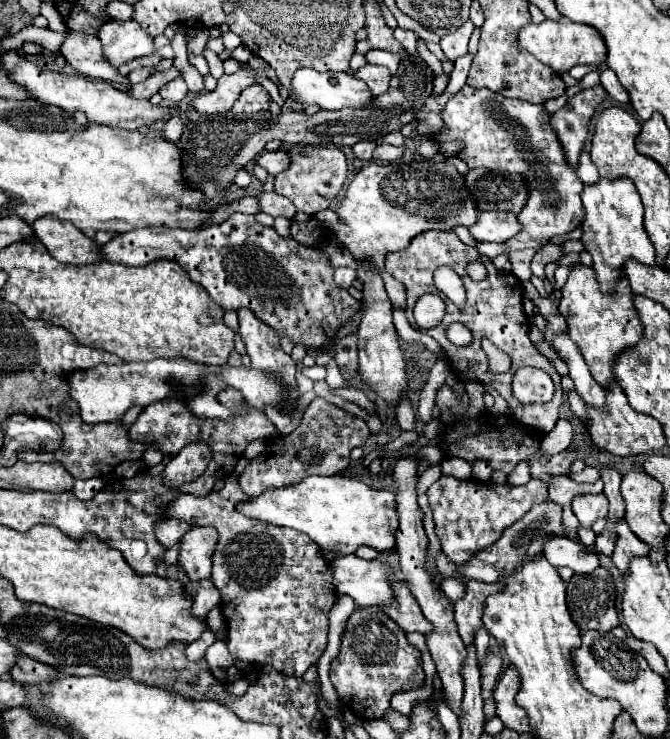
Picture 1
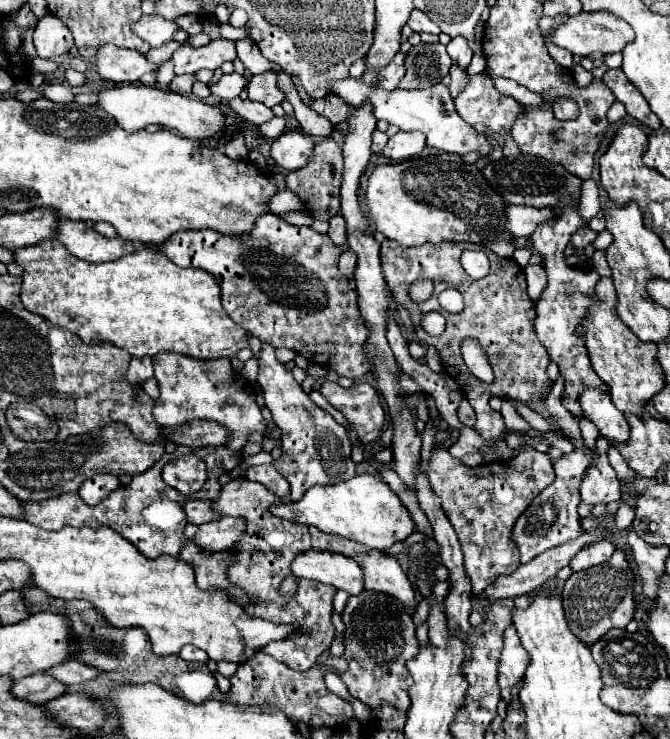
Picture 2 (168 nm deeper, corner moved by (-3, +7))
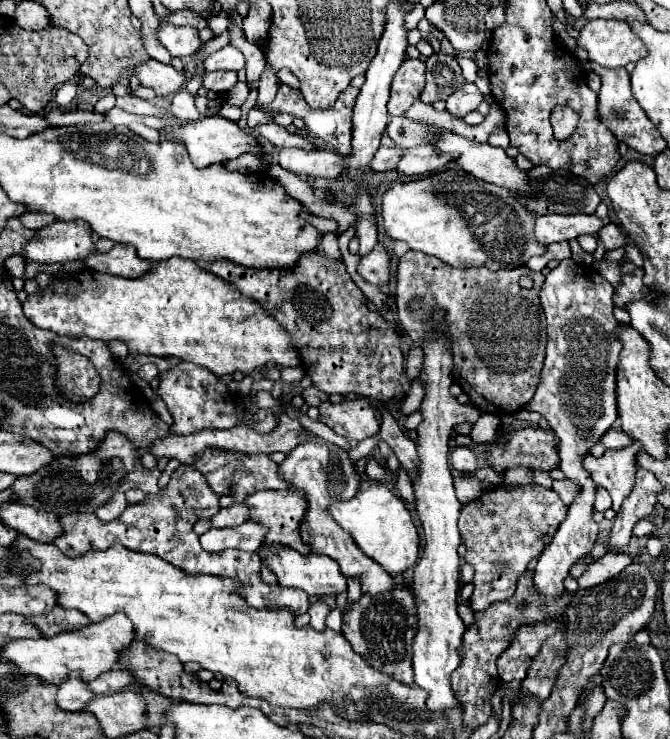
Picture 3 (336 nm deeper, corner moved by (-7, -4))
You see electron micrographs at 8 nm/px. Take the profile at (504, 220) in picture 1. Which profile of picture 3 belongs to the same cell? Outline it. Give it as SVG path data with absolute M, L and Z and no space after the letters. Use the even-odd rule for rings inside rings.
M542 215L536 219L536 239L544 245L550 245L554 241L570 241L580 235L596 235L608 223L608 217L600 219L598 215Z

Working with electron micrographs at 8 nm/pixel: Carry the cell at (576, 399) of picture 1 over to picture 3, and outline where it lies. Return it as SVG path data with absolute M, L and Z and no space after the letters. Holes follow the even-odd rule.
M598 487L594 509L596 509L596 511L606 511L606 509L610 509L610 507L612 507L612 499L610 499L608 491L606 491L606 489L602 489L602 487Z

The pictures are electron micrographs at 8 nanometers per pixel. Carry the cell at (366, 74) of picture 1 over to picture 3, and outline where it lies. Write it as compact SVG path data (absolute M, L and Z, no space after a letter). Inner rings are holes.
M420 59L404 61L392 79L388 113L404 115L412 107L412 103L420 97L424 85L426 85L424 61L420 61Z

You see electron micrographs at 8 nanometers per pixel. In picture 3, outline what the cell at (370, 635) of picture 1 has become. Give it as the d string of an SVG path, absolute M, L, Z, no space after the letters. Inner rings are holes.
M406 585L380 595L364 593L356 603L346 605L342 611L342 635L370 665L384 665L384 673L402 683L414 681L412 639L416 635L416 605Z

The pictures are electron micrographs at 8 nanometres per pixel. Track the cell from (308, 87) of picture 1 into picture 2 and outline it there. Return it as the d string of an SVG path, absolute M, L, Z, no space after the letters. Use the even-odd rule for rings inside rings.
M342 78L342 80L334 80L330 90L330 94L340 96L350 108L362 108L364 104L372 106L372 112L378 120L386 120L388 124L398 126L404 132L422 132L426 136L426 144L444 152L454 152L454 154L466 154L472 150L478 150L482 156L488 154L490 146L486 142L484 134L476 134L474 128L470 124L466 124L454 104L452 104L452 96L450 96L450 88L440 84L434 84L428 90L384 90L380 86L368 86L364 84L360 78Z

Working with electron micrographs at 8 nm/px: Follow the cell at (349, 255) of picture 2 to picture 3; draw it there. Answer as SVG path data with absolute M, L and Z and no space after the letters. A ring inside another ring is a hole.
M376 243L376 247L364 255L358 263L358 273L370 281L372 285L388 285L390 281L390 253L382 243Z

